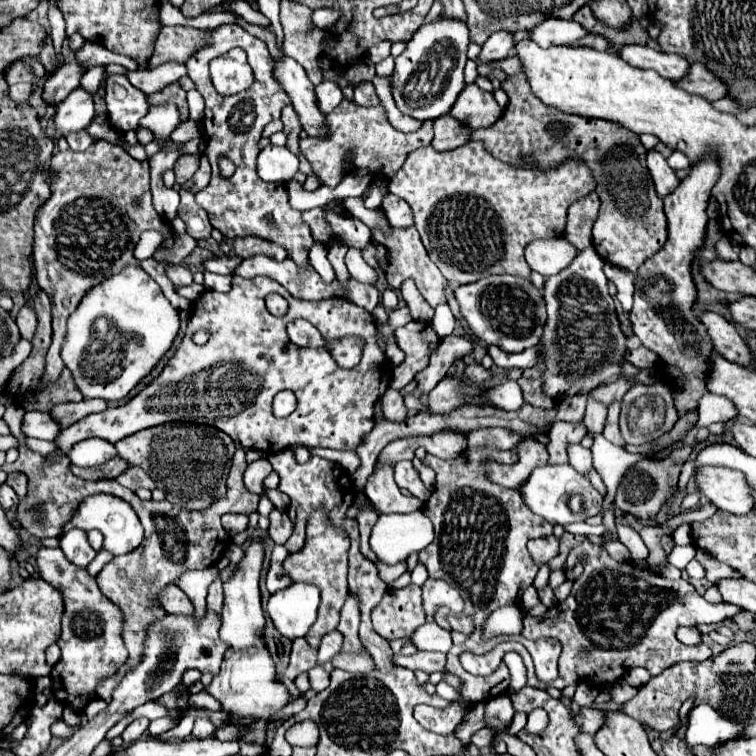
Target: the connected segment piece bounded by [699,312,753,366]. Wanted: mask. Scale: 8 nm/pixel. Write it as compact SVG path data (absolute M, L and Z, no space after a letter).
M703 312L699 316L701 324L707 328L707 334L713 342L715 352L719 352L723 358L729 358L731 362L737 362L741 366L751 366L751 352L745 344L745 340L737 334L735 326L725 320L723 316L715 312Z

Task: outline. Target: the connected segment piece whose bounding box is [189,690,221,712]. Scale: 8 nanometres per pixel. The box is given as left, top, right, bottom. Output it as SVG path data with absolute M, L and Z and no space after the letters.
M201 690L199 694L193 694L191 698L189 698L189 704L191 706L199 706L199 708L209 708L209 710L221 710L221 706L219 706L219 702L213 698L213 696L209 696L205 690Z

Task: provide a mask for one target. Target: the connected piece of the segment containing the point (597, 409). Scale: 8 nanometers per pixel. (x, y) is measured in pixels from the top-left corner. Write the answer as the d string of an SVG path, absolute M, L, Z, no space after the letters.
M591 402L587 406L587 418L585 418L591 438L595 438L595 436L599 436L603 432L605 420L607 420L607 408L601 406L599 402Z

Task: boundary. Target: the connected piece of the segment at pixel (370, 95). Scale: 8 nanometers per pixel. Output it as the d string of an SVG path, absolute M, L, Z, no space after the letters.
M369 81L359 83L354 87L354 100L360 106L372 107L380 104L373 84Z

